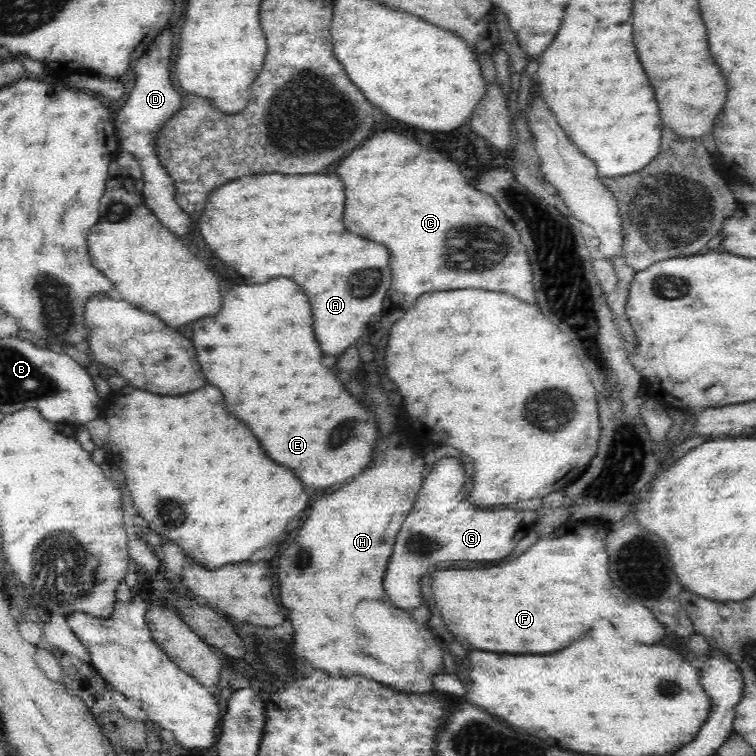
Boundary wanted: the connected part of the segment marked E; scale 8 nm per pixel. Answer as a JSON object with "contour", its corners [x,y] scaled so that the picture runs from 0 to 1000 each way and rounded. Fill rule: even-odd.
{"contour":[[[365,368],[352,376],[320,376],[307,381],[286,418],[259,426],[253,450],[262,460],[262,479],[275,505],[296,519],[302,545],[341,577],[357,606],[386,619],[402,643],[434,646],[471,630],[489,614],[489,598],[495,598],[495,582],[500,582],[503,563],[497,561],[500,553],[495,545],[484,545],[484,540],[447,508],[447,497],[442,497],[439,487],[426,481],[426,466],[413,426],[405,386],[399,386],[384,368]],[[450,563],[452,587],[442,585],[442,574]]]}

